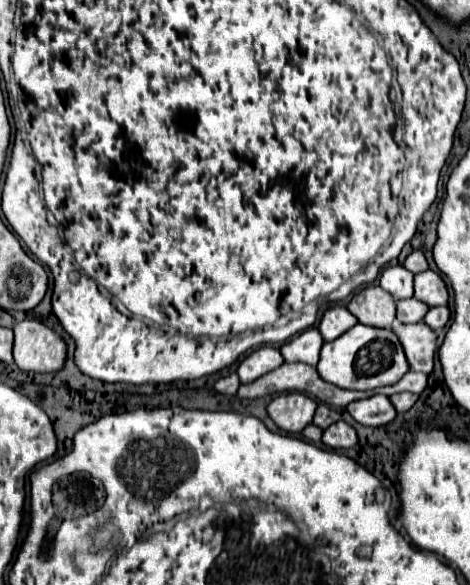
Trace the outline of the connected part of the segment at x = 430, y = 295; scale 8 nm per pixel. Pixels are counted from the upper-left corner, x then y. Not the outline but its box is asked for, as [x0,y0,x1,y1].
[415,270,449,306]

